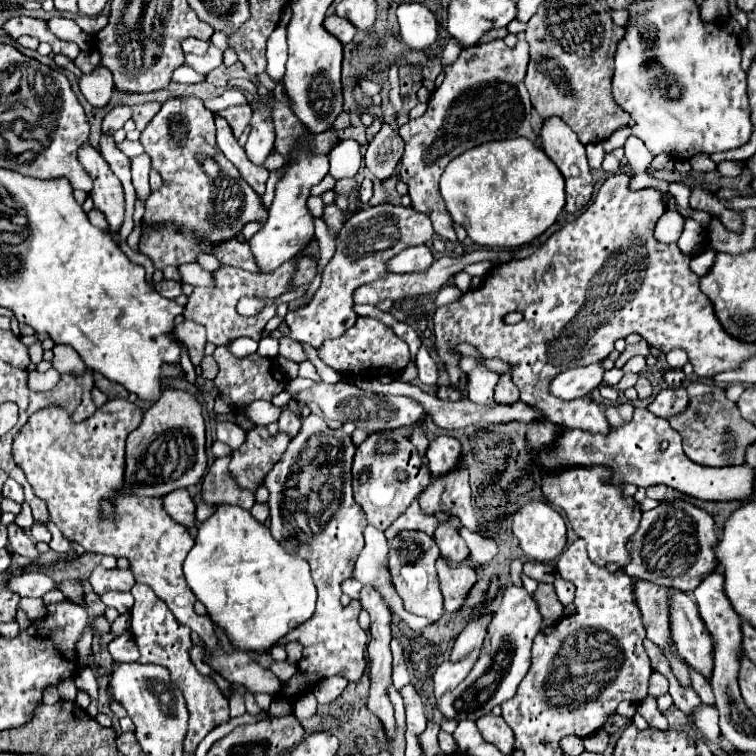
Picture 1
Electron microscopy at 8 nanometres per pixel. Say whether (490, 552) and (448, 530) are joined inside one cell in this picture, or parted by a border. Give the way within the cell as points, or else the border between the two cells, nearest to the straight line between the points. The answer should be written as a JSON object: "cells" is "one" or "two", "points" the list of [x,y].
{"cells":"two","points":[[461,525],[459,526],[459,532],[469,548],[469,557]]}

